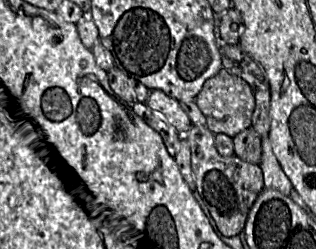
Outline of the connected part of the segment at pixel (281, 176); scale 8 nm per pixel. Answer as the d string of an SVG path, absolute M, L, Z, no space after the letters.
M263 135L261 138L262 156L259 166L263 172L264 188L276 189L289 196L293 185L273 152L269 135Z

